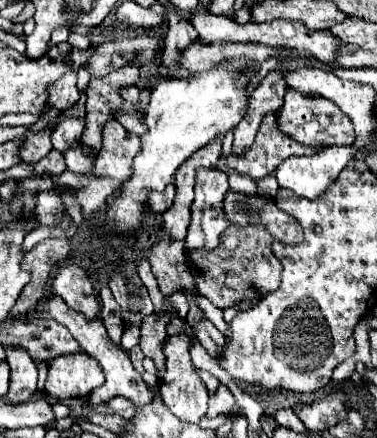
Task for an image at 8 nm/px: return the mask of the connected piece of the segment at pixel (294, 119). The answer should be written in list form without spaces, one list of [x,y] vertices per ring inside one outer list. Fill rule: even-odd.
[[[301,91],[285,93],[285,105],[279,113],[279,127],[283,133],[305,145],[351,145],[351,141],[355,139],[351,119],[345,113],[341,113],[341,109],[335,103],[323,99],[321,95],[305,95]]]

